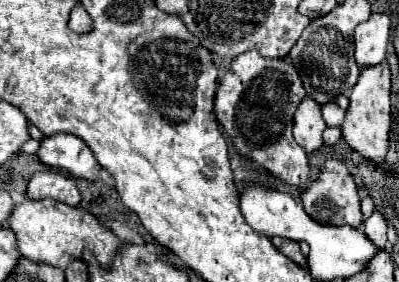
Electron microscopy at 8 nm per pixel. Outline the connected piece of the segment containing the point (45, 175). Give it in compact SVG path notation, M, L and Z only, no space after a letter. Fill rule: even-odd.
M37 172L29 180L27 194L31 200L51 198L57 202L65 202L69 206L77 206L81 202L81 194L73 184L73 178L57 174L57 172Z

